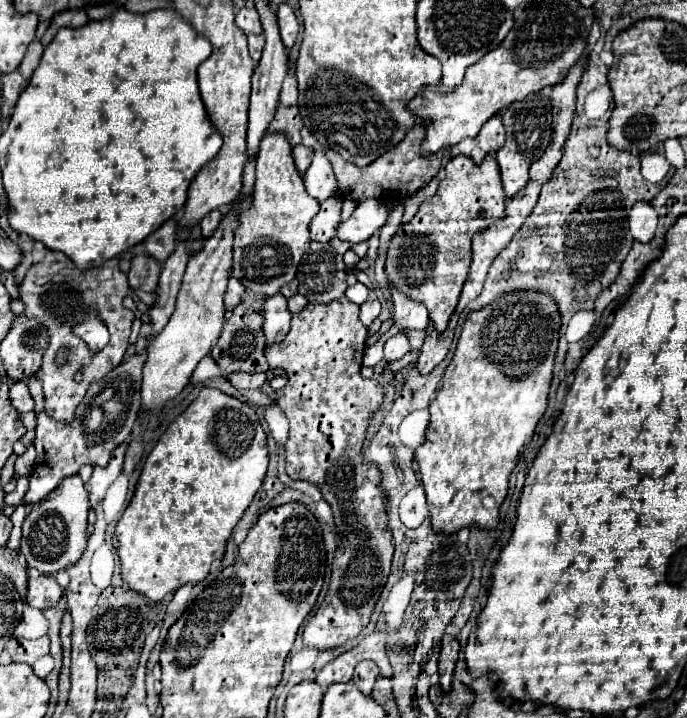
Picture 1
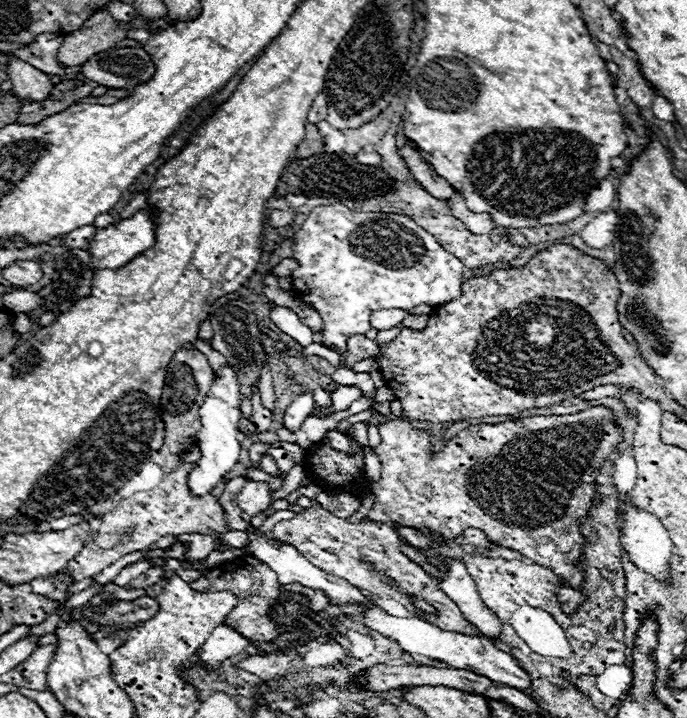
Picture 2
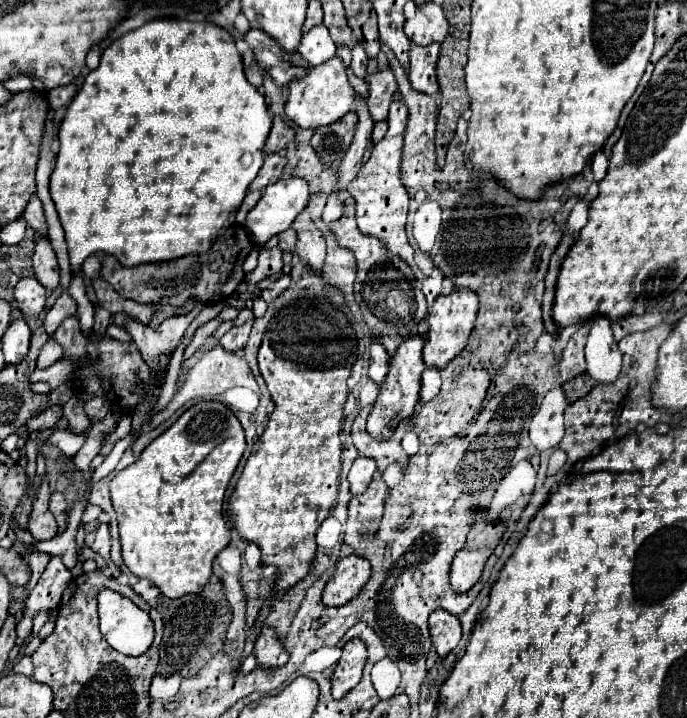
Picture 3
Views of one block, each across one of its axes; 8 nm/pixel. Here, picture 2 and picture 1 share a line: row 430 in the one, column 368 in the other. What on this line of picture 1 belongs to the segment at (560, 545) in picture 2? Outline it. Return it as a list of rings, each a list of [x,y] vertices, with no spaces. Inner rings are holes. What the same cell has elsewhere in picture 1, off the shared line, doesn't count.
[[[346,296],[334,300],[332,304],[310,302],[304,308],[304,312],[294,314],[288,336],[280,344],[272,344],[266,348],[268,364],[272,368],[276,366],[284,368],[284,372],[288,374],[288,384],[276,392],[276,404],[284,410],[290,422],[288,444],[284,446],[286,472],[290,478],[298,476],[300,480],[308,480],[316,484],[316,488],[322,492],[324,500],[332,508],[336,532],[344,536],[344,552],[336,550],[334,556],[334,570],[332,570],[328,594],[304,628],[304,644],[316,648],[330,648],[344,644],[356,638],[366,628],[382,590],[382,582],[378,582],[378,578],[388,578],[390,562],[394,554],[392,534],[386,520],[386,494],[382,492],[380,486],[382,474],[376,468],[376,464],[368,462],[362,456],[368,422],[384,402],[384,388],[376,380],[366,380],[360,376],[368,330],[360,322],[358,310],[360,306],[352,304]]]

